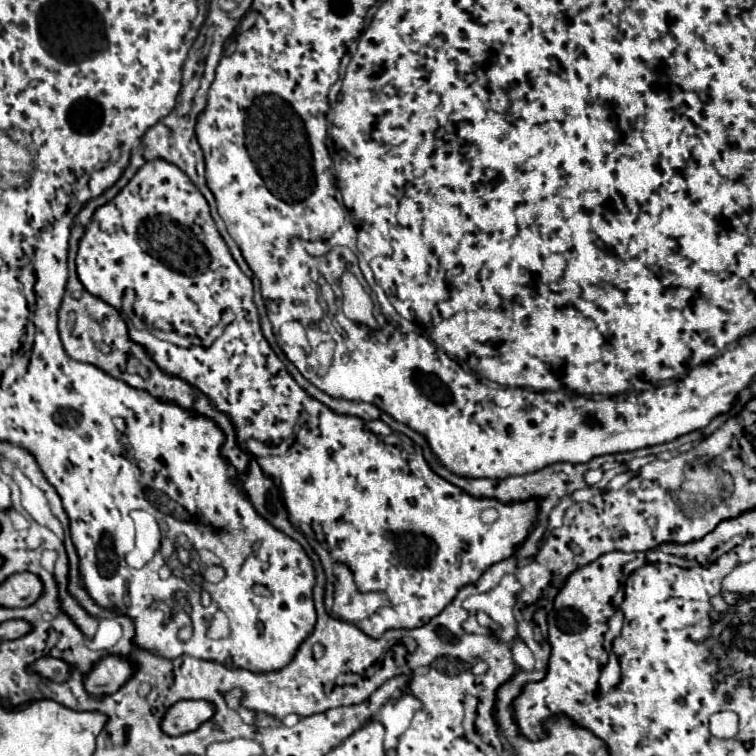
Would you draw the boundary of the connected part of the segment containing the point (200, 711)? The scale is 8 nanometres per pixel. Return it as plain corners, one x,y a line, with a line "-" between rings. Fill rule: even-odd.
178,701
162,719
162,729
168,735
184,735
196,731
202,723
210,721
214,705
206,701

